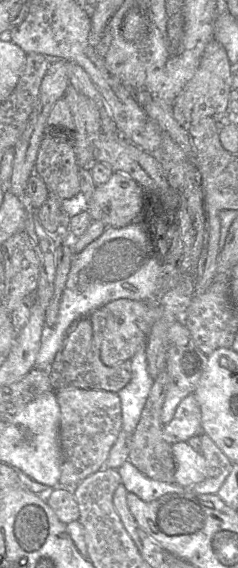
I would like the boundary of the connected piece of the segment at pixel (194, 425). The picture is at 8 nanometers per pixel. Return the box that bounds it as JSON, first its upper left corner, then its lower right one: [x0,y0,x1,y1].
[163,393,202,445]

